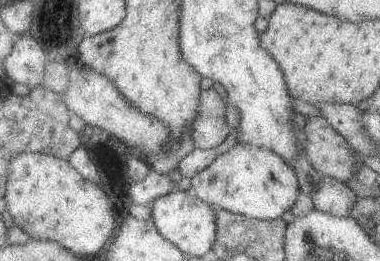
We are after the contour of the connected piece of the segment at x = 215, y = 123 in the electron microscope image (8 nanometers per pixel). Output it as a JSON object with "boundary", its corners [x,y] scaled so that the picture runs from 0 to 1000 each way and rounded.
{"boundary":[[[561,337],[532,360],[534,414],[524,460],[513,467],[511,529],[518,563],[566,571],[584,559],[611,517],[611,490],[597,460],[597,402],[603,387]]]}

